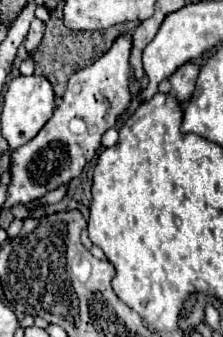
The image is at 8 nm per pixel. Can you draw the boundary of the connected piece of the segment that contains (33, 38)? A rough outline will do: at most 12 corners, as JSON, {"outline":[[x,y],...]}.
{"outline":[[33,19],[23,43],[27,53],[39,47],[45,23]]}

